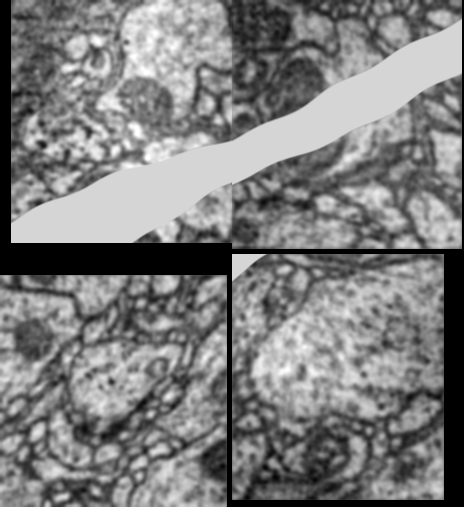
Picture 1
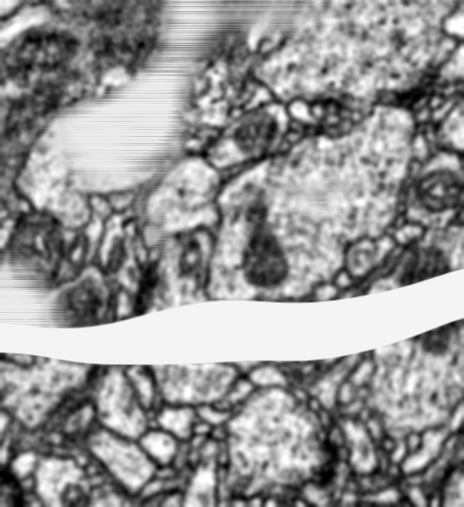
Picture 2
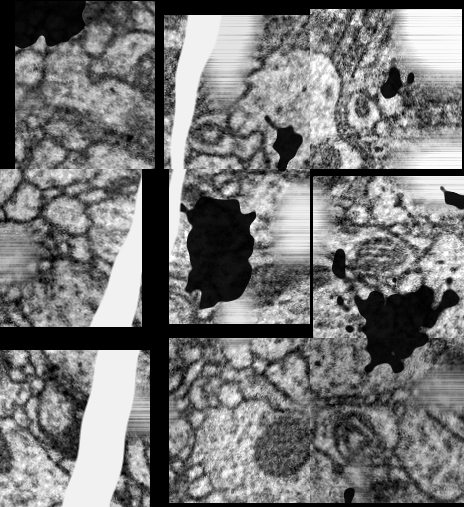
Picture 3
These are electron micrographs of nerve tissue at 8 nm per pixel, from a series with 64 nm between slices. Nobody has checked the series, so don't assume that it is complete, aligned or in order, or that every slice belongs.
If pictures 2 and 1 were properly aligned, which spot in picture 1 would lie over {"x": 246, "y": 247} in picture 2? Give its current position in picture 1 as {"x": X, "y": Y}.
{"x": 26, "y": 316}

